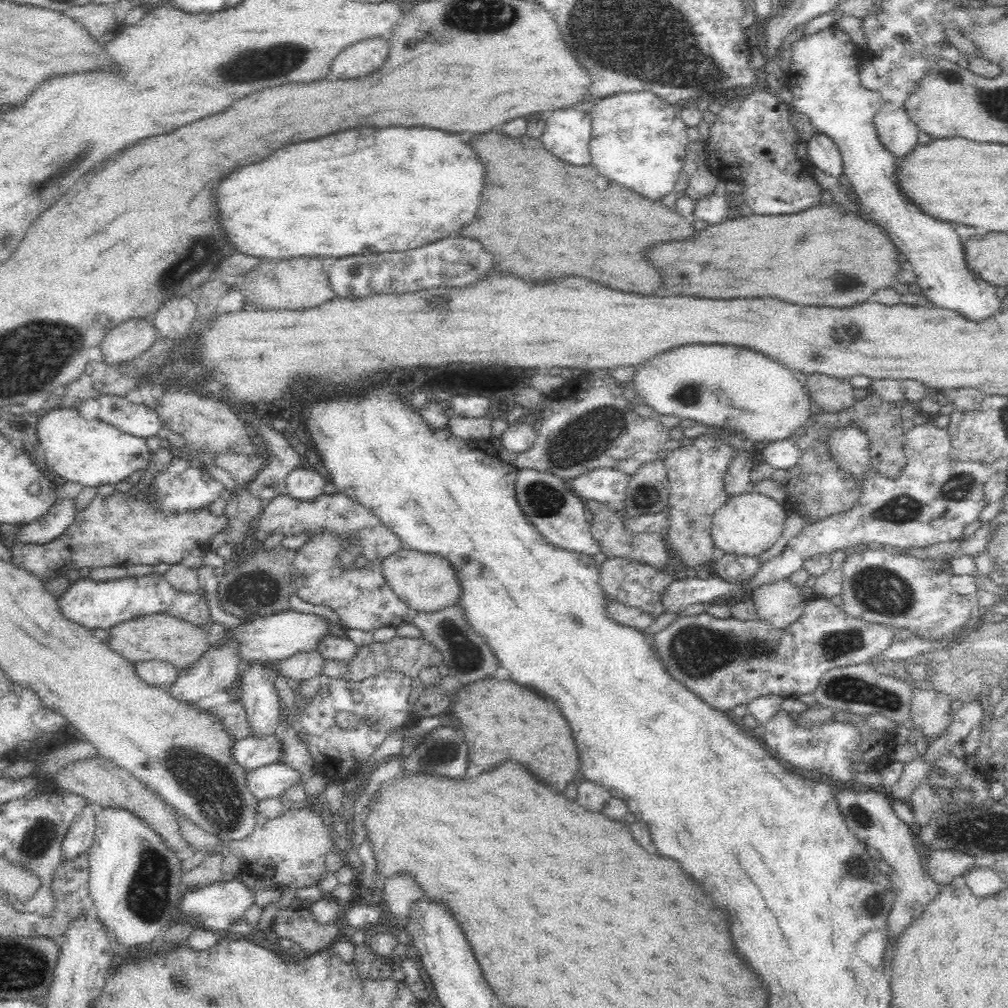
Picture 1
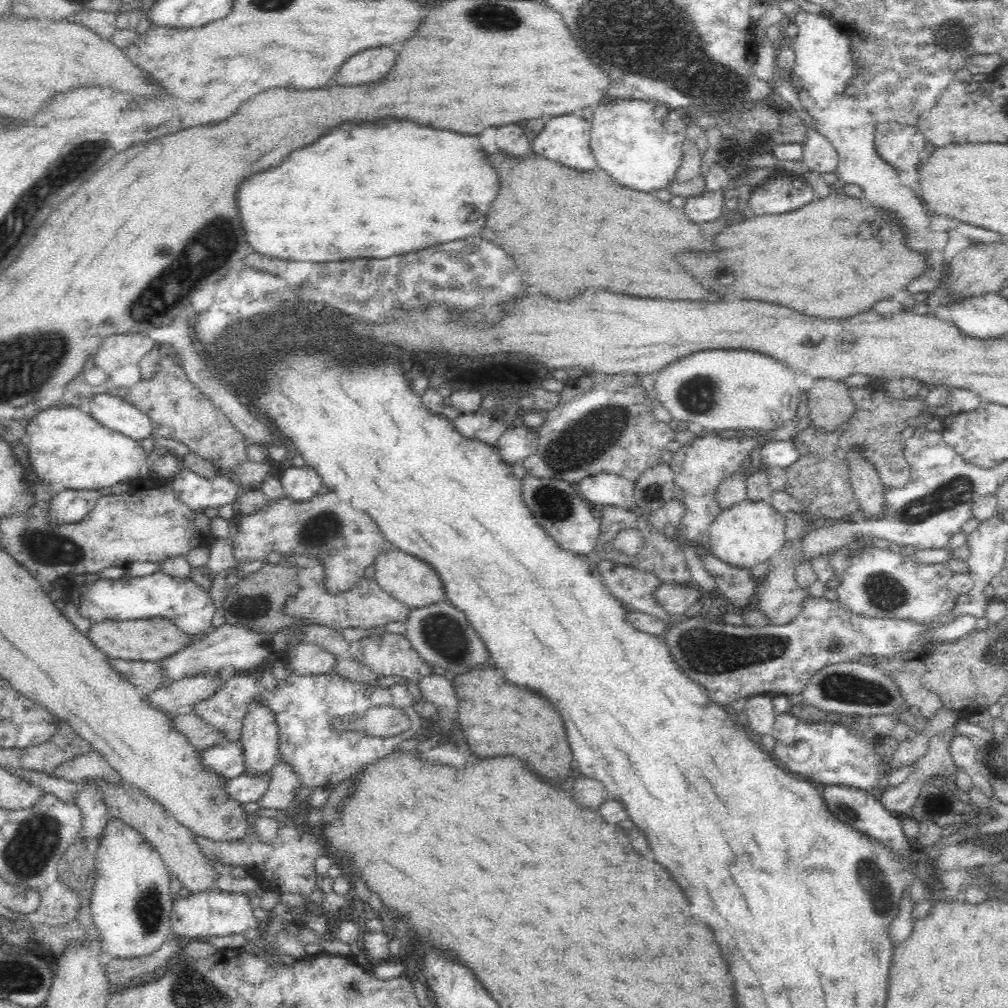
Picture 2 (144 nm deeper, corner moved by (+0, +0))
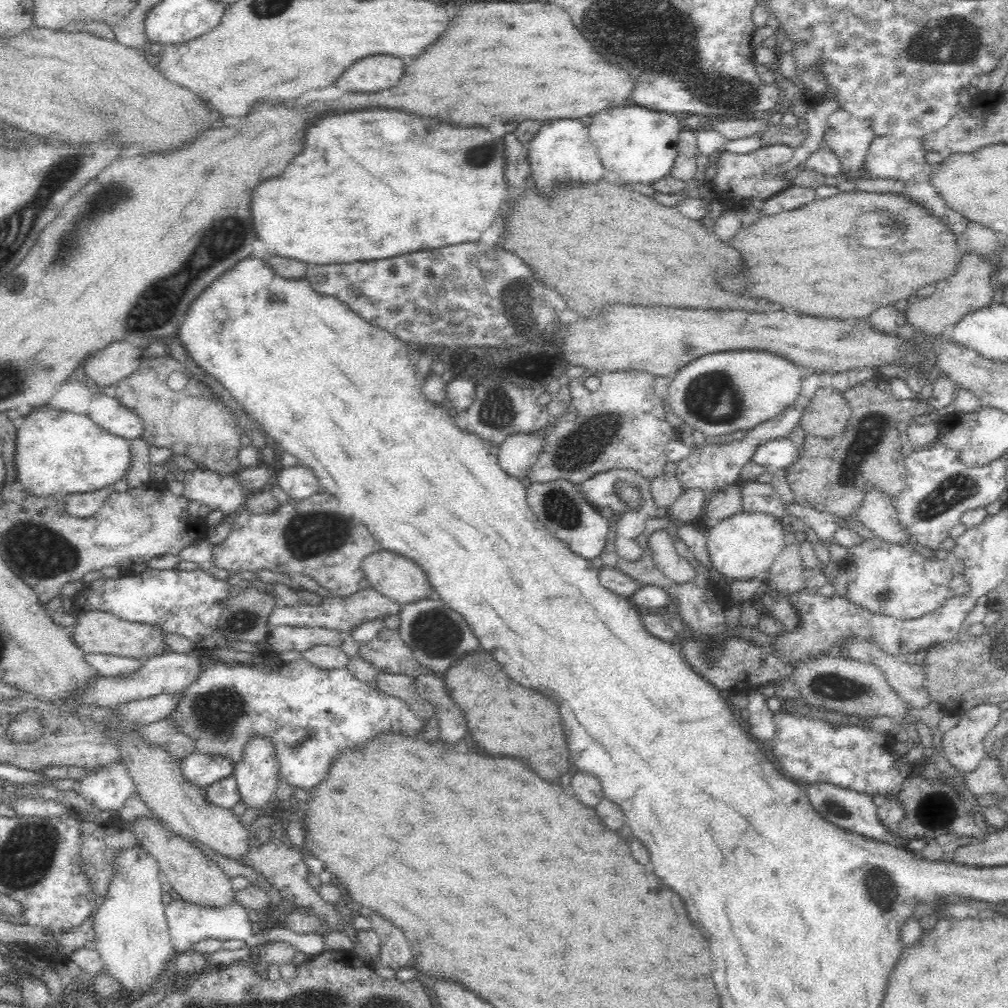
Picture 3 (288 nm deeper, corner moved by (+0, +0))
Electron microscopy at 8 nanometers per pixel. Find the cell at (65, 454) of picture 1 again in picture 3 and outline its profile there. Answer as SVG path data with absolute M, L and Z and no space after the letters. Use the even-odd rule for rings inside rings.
M46 406L30 410L30 416L22 420L16 446L18 482L36 496L66 496L110 488L126 480L128 470L132 468L130 440L102 430L88 416L64 414Z

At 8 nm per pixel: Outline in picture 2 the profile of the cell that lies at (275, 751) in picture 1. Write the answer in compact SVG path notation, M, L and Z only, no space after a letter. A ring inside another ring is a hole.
M226 742L214 748L206 750L206 764L214 768L216 772L222 772L222 776L228 776L230 780L246 774L246 754L242 742Z

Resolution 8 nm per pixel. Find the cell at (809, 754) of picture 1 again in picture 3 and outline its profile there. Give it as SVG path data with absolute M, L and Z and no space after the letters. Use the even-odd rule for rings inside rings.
M782 710L774 714L774 720L776 736L772 752L778 768L794 782L804 782L810 786L834 784L838 788L848 788L852 792L862 792L874 798L882 794L896 794L902 782L916 772L916 764L908 762L904 754L894 750L898 744L896 738L882 736L882 732L864 730L860 726L828 724L828 720L820 722L820 718L806 718Z

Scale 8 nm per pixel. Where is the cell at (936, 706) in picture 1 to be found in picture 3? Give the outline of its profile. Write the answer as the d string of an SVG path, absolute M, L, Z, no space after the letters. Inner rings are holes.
M848 640L846 644L842 644L840 648L842 652L848 654L850 660L858 660L858 662L864 662L864 664L874 664L878 666L882 672L884 672L884 678L886 682L892 686L892 690L898 694L900 700L904 700L908 704L908 708L914 712L914 710L924 710L926 706L932 704L930 696L928 696L928 690L924 686L926 682L926 670L924 670L924 660L928 656L926 650L918 650L918 652L912 652L912 654L898 654L898 656L890 656L886 652L882 652L876 644L868 642L868 640Z

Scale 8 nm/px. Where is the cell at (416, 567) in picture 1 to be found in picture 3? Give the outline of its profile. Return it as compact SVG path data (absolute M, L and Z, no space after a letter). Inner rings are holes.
M380 550L380 552L370 554L362 562L362 570L364 570L366 580L370 582L370 588L374 588L380 594L384 594L384 596L400 602L402 606L426 600L426 598L430 598L434 594L434 586L430 584L430 580L426 576L426 572L422 570L422 566L416 564L414 560L410 560L410 558L402 556L402 554L390 552L390 550Z

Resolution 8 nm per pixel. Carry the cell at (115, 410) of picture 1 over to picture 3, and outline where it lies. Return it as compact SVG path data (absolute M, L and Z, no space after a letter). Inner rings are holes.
M94 394L88 414L86 414L96 426L102 430L124 438L124 440L138 440L142 438L144 426L136 412L124 408L116 398L110 398L106 394Z

